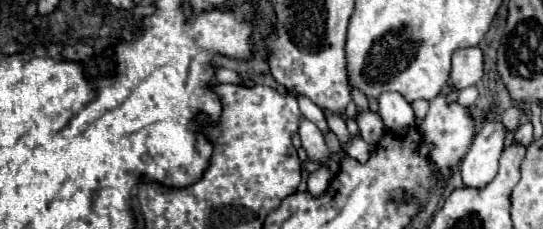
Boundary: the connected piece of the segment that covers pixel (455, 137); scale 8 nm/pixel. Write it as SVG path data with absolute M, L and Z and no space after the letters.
M444 94L436 96L434 100L430 100L430 110L424 118L424 122L418 126L418 130L422 132L422 142L432 142L434 150L430 152L430 158L436 164L436 178L446 178L450 168L458 164L460 158L464 158L464 154L468 152L472 138L474 138L474 118L468 114L468 108L460 106L458 102L448 104L444 100Z

